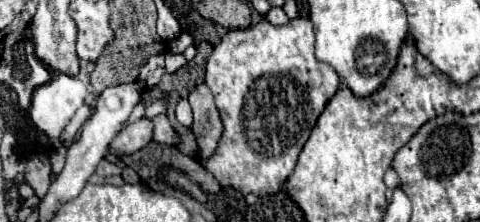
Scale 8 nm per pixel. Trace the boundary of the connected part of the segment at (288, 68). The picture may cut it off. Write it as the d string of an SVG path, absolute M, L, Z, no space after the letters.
M298 16L283 27L275 27L263 19L255 27L229 31L213 49L207 61L205 83L215 93L215 103L221 111L225 133L213 155L203 161L203 167L219 181L219 185L235 187L243 195L269 195L285 189L285 183L295 171L299 153L309 139L317 117L341 85L337 71L329 63L315 57L313 45L315 33L311 19Z

